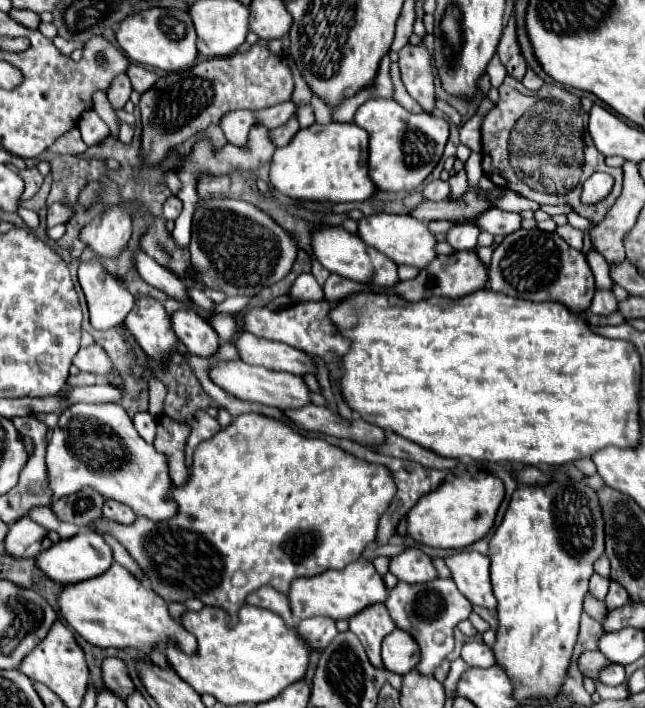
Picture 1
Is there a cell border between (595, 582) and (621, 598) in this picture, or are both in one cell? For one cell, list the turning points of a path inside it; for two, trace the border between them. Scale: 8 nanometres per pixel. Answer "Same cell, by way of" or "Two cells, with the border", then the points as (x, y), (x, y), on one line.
Two cells, with the border (604, 604), (606, 596), (609, 592), (610, 579)

